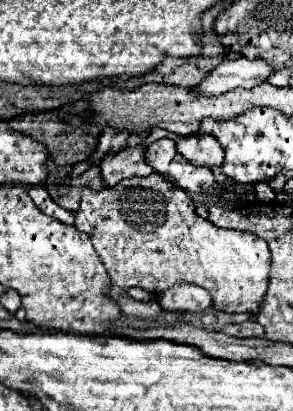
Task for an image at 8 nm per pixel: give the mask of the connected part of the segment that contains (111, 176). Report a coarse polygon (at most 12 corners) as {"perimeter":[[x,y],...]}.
{"perimeter":[[141,147],[107,155],[101,177],[113,187],[127,177],[155,173]]}

